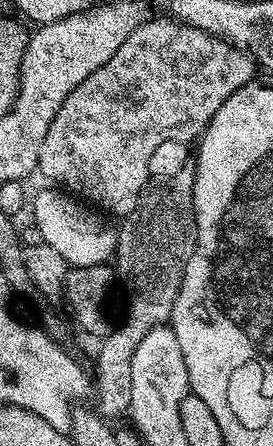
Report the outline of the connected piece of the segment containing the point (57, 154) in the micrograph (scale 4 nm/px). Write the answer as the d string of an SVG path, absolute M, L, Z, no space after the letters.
M172 18L146 19L111 54L111 62L99 66L95 74L67 94L63 106L59 106L59 114L55 114L55 122L51 122L51 130L47 130L47 138L43 138L37 163L40 175L45 175L49 179L46 181L54 185L64 186L110 217L129 216L147 187L147 158L151 150L168 140L196 141L209 127L211 118L215 118L219 106L235 90L255 79L253 68L253 57L234 48L228 40L220 40Z

